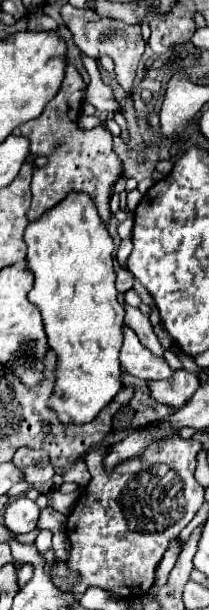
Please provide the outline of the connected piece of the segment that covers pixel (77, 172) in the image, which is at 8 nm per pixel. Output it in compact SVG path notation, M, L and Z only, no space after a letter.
M68 64L58 94L44 108L40 118L26 122L24 126L18 128L18 134L30 141L31 153L48 156L48 164L44 168L34 168L34 174L32 174L32 206L26 212L28 222L38 220L46 210L54 208L70 192L88 194L96 204L102 222L104 224L110 222L110 216L112 216L110 186L114 186L114 182L120 178L122 162L112 148L112 134L104 126L98 126L92 130L80 130L76 126L84 90L86 90L86 84L82 76L72 64Z

